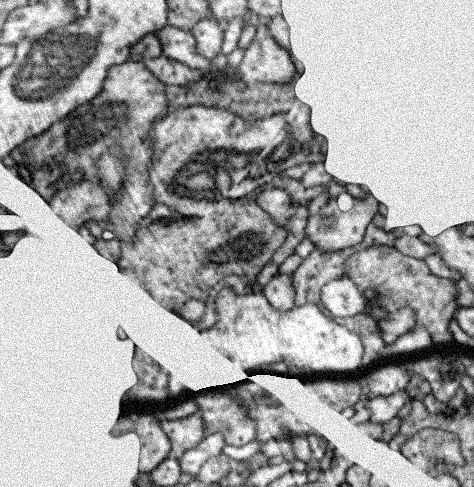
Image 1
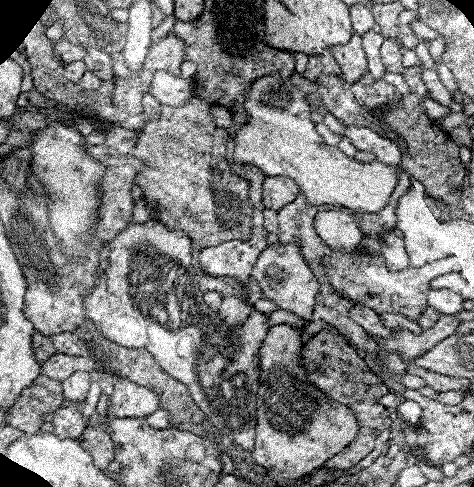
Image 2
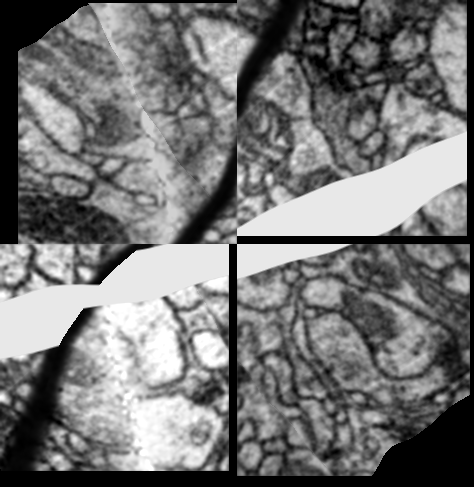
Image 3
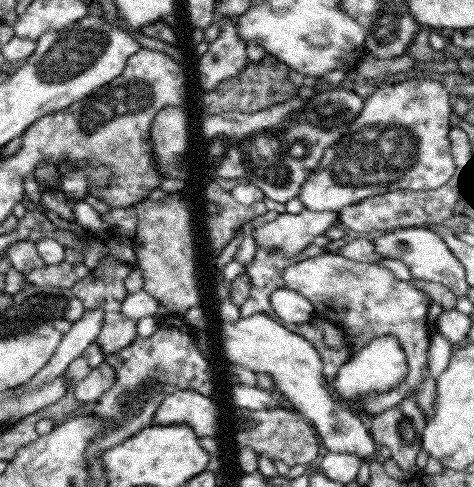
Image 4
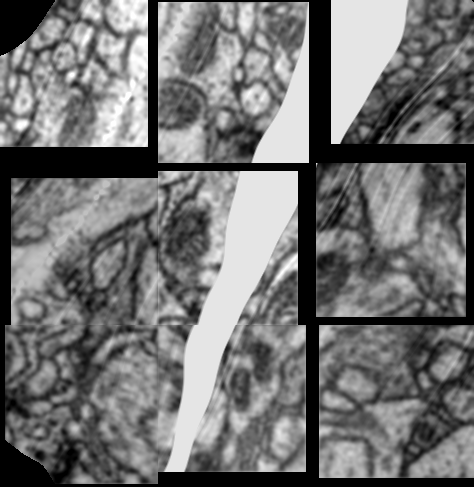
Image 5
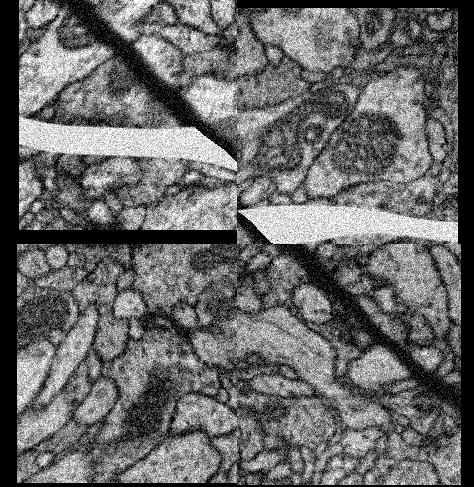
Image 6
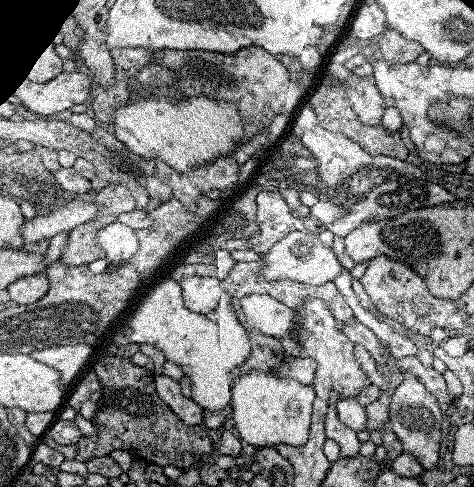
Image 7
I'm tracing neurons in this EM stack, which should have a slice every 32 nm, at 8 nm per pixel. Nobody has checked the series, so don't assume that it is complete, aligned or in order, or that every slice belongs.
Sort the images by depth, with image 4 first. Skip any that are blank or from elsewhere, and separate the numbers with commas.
4, 6, 1, 2, 7, 3, 5

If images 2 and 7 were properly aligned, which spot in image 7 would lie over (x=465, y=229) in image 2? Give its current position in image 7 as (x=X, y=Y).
(x=247, y=429)

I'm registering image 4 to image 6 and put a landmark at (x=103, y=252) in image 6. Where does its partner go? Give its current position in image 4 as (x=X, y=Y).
(x=103, y=248)

